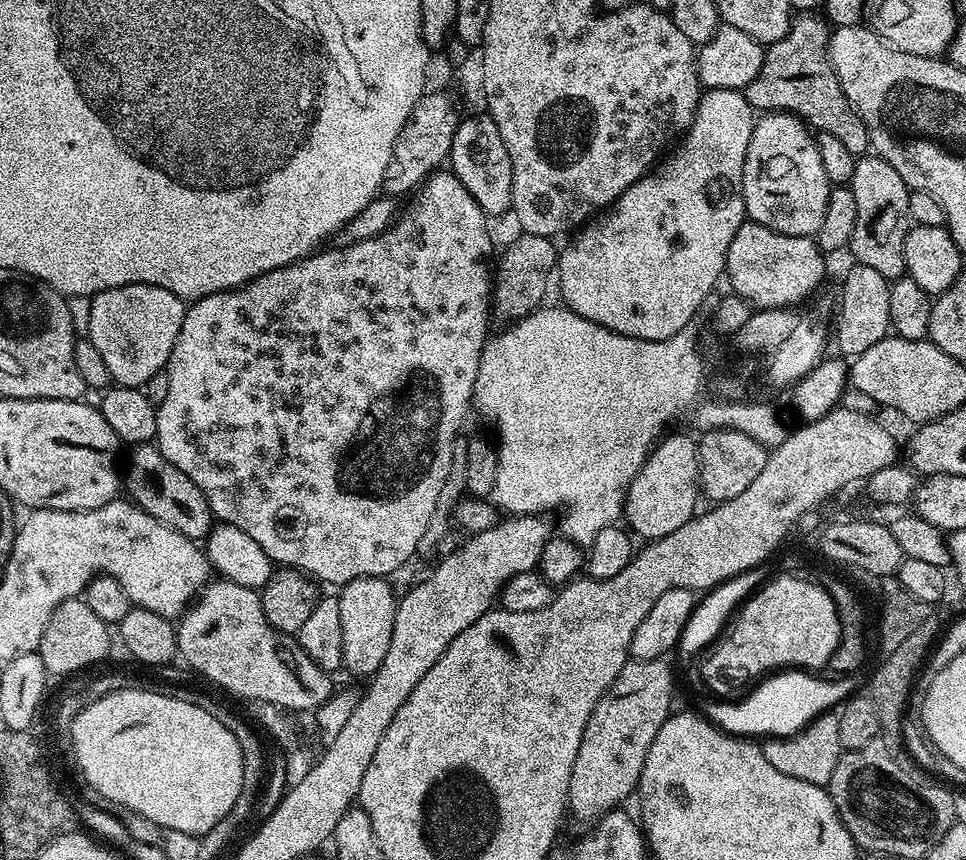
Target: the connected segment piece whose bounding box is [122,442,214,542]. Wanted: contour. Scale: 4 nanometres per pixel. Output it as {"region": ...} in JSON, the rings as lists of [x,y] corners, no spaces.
{"region":[[[155,443],[135,445],[129,452],[132,453],[128,456],[128,469],[125,467],[122,472],[127,499],[146,510],[150,518],[158,518],[158,522],[178,530],[178,534],[197,542],[207,538],[214,527],[214,517],[202,490],[198,490],[198,486],[194,486],[178,466],[174,466],[174,462],[166,462]]]}

